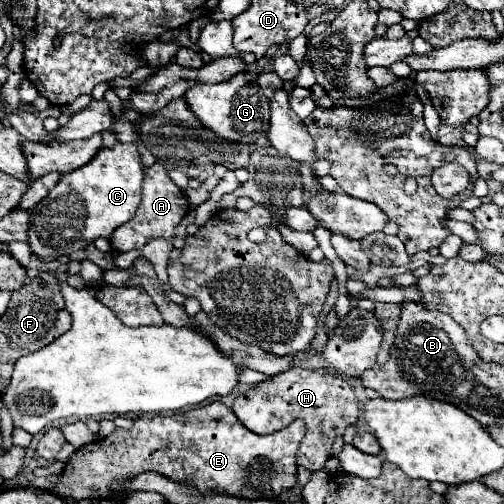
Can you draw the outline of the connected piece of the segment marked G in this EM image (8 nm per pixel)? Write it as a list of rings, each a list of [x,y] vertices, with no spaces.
[[[241,71],[229,81],[223,81],[219,85],[211,87],[199,87],[193,85],[185,99],[191,107],[191,111],[201,119],[201,123],[217,133],[223,139],[229,141],[241,141],[241,143],[255,143],[263,131],[269,127],[269,103],[257,85],[257,73],[255,71]]]

